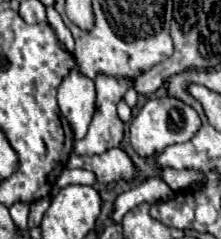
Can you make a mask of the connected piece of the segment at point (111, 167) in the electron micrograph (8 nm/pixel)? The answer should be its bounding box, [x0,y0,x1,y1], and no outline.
[68,148,138,182]

